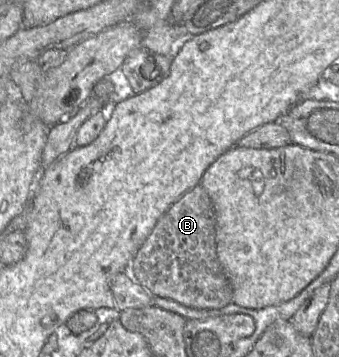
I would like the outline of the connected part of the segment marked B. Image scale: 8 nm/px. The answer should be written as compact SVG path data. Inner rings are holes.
M200 184L182 195L159 218L152 232L132 259L137 281L149 292L196 309L219 309L232 303L231 284L218 260L213 203Z

